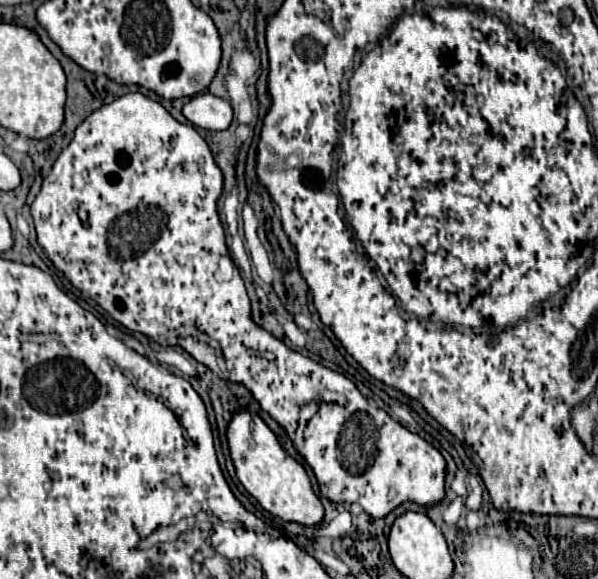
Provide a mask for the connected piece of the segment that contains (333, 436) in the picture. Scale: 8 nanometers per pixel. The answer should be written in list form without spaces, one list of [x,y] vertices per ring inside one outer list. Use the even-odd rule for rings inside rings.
[[[135,92],[135,94],[125,94],[125,96],[117,98],[115,102],[107,104],[107,106],[101,106],[91,116],[87,116],[83,120],[83,124],[77,126],[71,144],[59,154],[59,158],[55,160],[49,176],[43,180],[41,192],[37,194],[37,198],[31,204],[31,216],[33,216],[33,222],[35,222],[37,242],[41,244],[43,252],[47,254],[47,258],[57,266],[57,270],[61,270],[65,274],[65,278],[75,288],[79,288],[83,294],[87,294],[89,298],[93,298],[105,312],[109,312],[109,316],[113,320],[121,322],[125,328],[129,328],[133,332],[141,332],[145,336],[151,336],[161,346],[181,346],[197,362],[201,362],[209,370],[213,370],[219,378],[243,384],[253,394],[253,398],[259,402],[259,406],[275,422],[279,422],[285,428],[285,432],[291,438],[291,442],[297,448],[297,452],[313,468],[313,472],[317,476],[317,482],[319,482],[319,488],[321,488],[321,494],[327,500],[339,502],[339,504],[341,502],[349,502],[349,504],[359,502],[363,506],[363,510],[369,516],[373,516],[373,518],[385,518],[391,510],[395,510],[397,506],[401,506],[407,500],[411,500],[411,502],[415,502],[419,506],[427,506],[427,508],[439,504],[445,498],[445,470],[447,470],[447,462],[445,462],[443,454],[433,444],[429,444],[427,440],[423,440],[419,434],[413,434],[407,428],[403,428],[385,410],[369,406],[369,402],[363,398],[363,394],[357,390],[357,386],[349,378],[345,378],[343,374],[333,372],[333,370],[329,370],[329,368],[313,362],[311,358],[307,358],[307,356],[303,356],[303,354],[287,348],[283,340],[275,338],[273,334],[269,334],[267,330],[263,330],[261,326],[257,326],[253,322],[253,318],[251,318],[251,302],[249,302],[249,296],[245,292],[243,278],[239,276],[237,266],[231,262],[229,250],[225,250],[225,230],[223,230],[223,224],[221,224],[219,214],[217,214],[217,200],[219,200],[221,192],[223,192],[223,172],[215,164],[211,148],[199,136],[199,132],[191,124],[177,122],[159,102],[149,100],[141,92]],[[181,328],[191,328],[191,330],[207,334],[211,340],[215,340],[215,346],[207,344],[207,342],[201,342],[197,336],[175,334],[175,332],[181,332]],[[311,400],[317,402],[317,412],[315,412],[315,416],[311,416],[311,420],[307,420],[307,428],[303,428],[303,434],[299,436],[297,434],[299,420],[301,420],[299,414],[301,414],[301,408],[307,402],[311,402]]]

